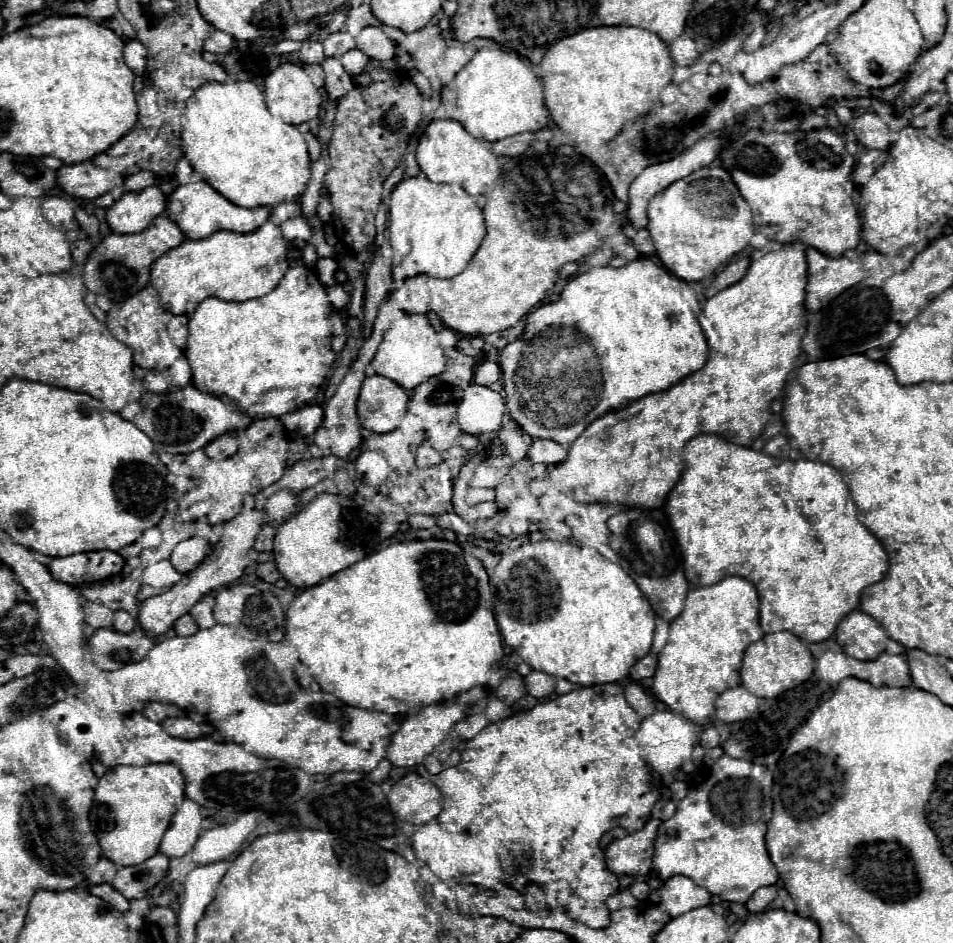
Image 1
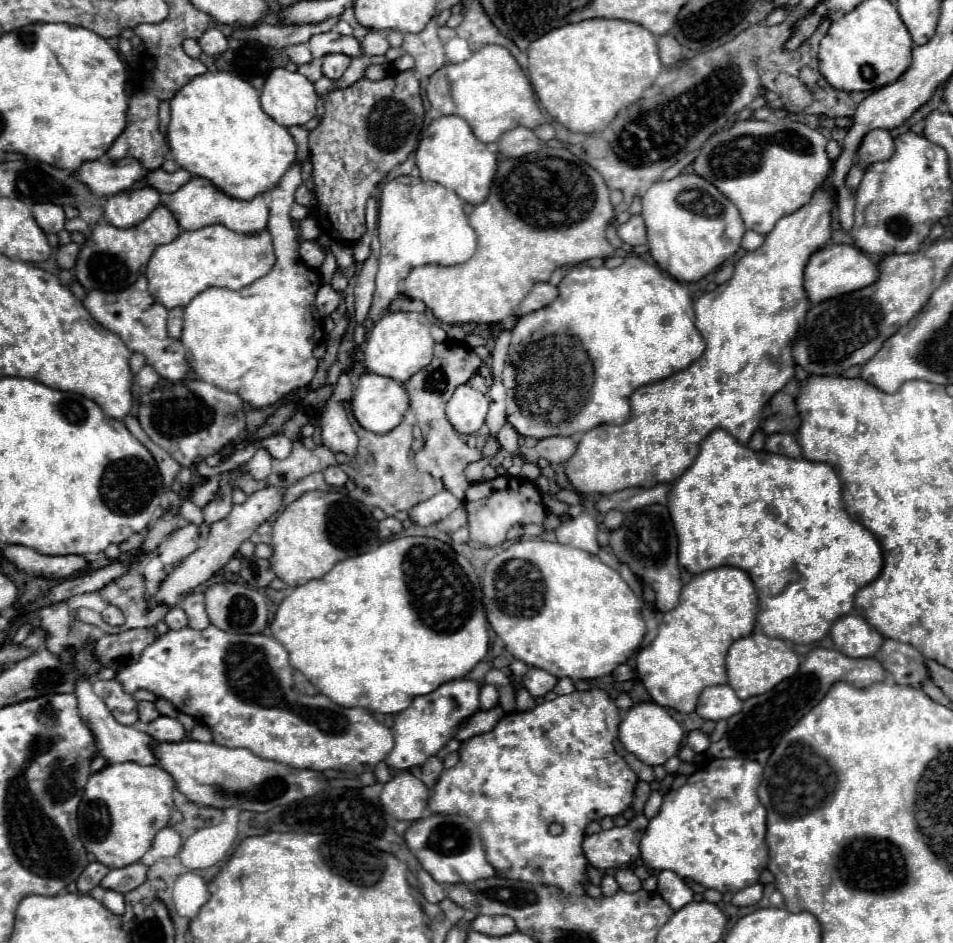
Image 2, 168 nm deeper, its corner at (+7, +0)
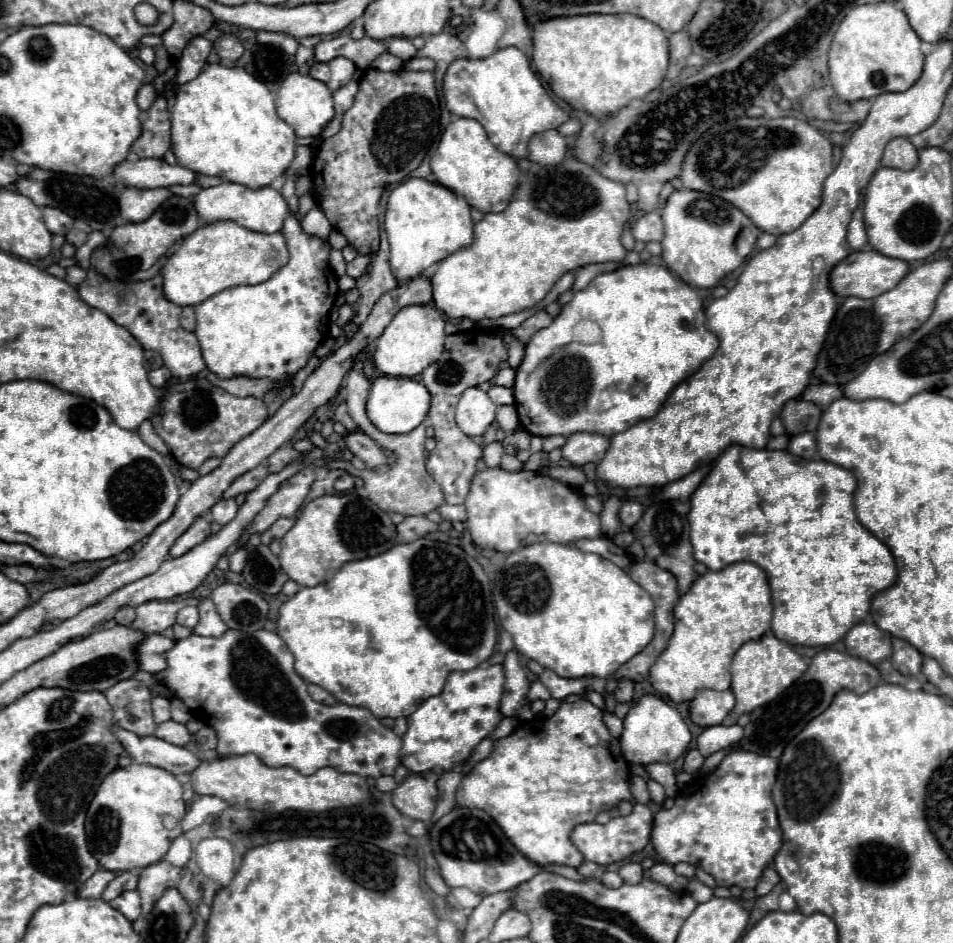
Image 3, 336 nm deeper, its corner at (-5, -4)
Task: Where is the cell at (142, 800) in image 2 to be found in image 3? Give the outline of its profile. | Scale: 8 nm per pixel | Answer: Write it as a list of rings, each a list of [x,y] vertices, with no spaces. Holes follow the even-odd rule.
[[[132,762],[126,768],[116,768],[102,780],[88,806],[88,850],[102,868],[112,872],[146,868],[160,862],[168,852],[172,838],[182,834],[180,822],[184,814],[186,804],[182,800],[182,784],[174,774],[138,762]]]

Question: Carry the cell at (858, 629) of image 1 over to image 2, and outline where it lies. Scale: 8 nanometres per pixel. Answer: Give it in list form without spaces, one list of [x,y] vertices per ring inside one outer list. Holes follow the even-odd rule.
[[[854,614],[838,618],[832,624],[830,636],[836,648],[850,658],[874,656],[884,644],[884,636],[876,628],[872,628],[862,616]]]

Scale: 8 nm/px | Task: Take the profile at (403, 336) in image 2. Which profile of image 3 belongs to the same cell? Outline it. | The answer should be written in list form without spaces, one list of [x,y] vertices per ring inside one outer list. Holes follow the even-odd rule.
[[[410,304],[402,308],[376,340],[374,366],[388,376],[418,376],[424,368],[436,362],[444,350],[444,314],[434,304]]]

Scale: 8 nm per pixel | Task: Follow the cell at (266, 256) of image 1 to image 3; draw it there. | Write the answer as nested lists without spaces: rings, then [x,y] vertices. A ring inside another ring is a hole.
[[[218,220],[186,236],[182,246],[166,260],[162,268],[164,294],[178,306],[196,306],[226,288],[266,282],[286,262],[288,250],[280,232],[262,234],[238,226],[234,220]]]

